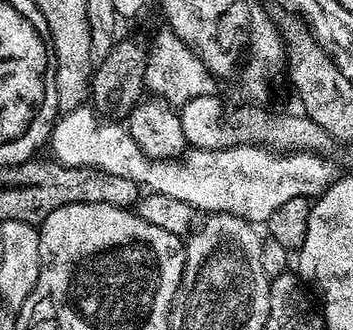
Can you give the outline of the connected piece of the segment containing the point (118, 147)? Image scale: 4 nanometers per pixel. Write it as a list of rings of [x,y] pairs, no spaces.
[[[89,105],[62,114],[55,121],[48,146],[54,149],[53,161],[65,166],[88,166],[92,170],[112,172],[138,183],[147,191],[182,200],[198,212],[235,214],[255,224],[269,223],[272,212],[282,204],[288,204],[288,200],[317,199],[336,182],[329,157],[321,153],[278,153],[265,146],[191,149],[179,158],[155,160],[138,147],[121,121],[105,117]]]

